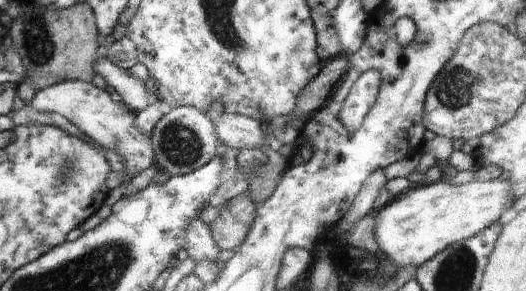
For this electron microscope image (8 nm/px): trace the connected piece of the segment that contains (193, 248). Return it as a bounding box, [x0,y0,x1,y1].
[182,217,222,263]

